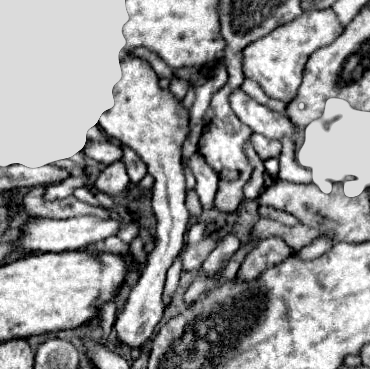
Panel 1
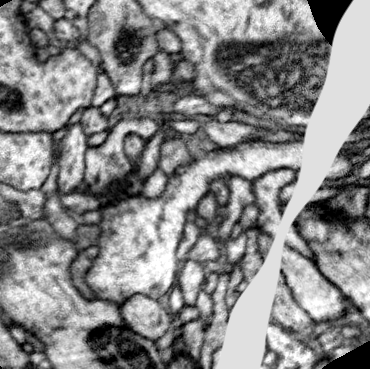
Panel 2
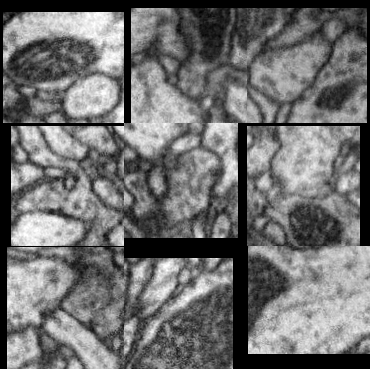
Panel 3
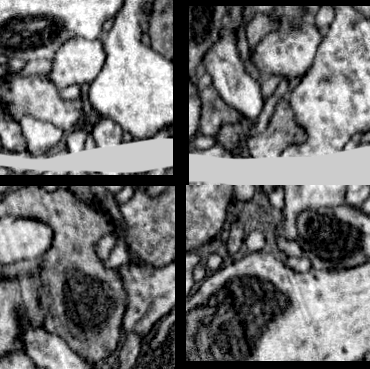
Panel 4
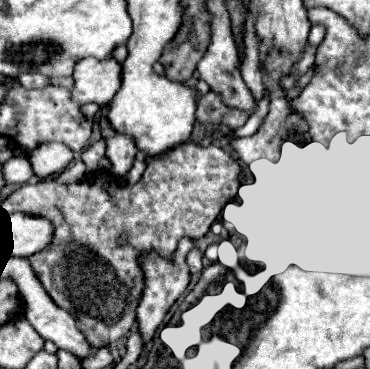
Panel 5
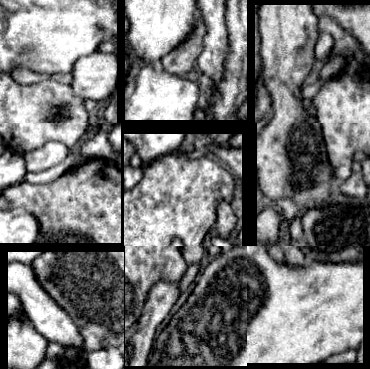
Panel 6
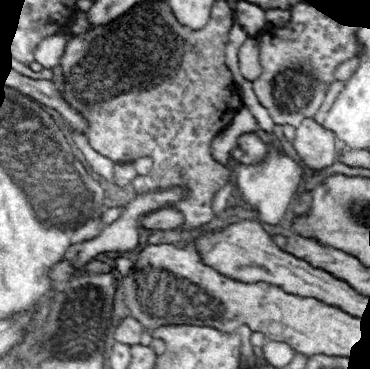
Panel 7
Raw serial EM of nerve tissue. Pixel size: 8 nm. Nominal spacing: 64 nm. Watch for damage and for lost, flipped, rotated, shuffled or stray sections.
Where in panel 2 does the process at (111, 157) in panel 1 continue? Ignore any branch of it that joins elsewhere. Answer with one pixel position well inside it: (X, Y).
(190, 279)

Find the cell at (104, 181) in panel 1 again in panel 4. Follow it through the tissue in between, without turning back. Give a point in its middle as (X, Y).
(110, 136)

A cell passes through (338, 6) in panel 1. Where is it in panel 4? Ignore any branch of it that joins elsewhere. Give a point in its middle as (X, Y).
(323, 20)

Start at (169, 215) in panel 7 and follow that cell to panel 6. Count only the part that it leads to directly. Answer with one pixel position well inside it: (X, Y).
(226, 220)

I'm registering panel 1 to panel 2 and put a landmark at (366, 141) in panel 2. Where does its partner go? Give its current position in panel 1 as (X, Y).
(146, 353)

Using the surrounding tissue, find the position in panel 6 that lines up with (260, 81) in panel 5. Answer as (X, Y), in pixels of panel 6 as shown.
(268, 86)

